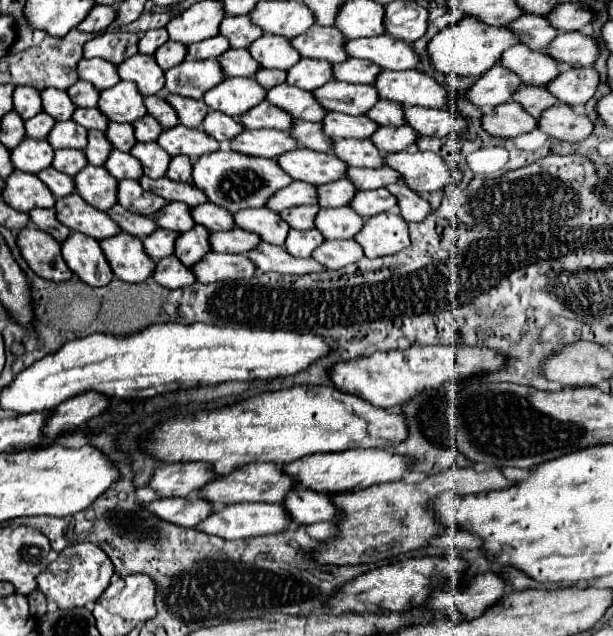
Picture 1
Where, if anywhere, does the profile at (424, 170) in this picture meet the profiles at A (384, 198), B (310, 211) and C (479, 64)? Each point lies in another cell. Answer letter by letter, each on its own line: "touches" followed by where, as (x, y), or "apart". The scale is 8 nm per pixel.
A: apart
B: apart
C: apart

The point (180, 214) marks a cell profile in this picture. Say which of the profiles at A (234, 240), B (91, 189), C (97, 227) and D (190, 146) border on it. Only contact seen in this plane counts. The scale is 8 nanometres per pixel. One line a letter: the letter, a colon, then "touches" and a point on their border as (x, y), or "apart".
A: apart
B: apart
C: apart
D: apart

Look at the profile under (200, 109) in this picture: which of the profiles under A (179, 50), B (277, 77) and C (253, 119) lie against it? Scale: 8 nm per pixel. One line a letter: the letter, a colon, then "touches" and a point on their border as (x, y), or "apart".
A: apart
B: apart
C: apart

